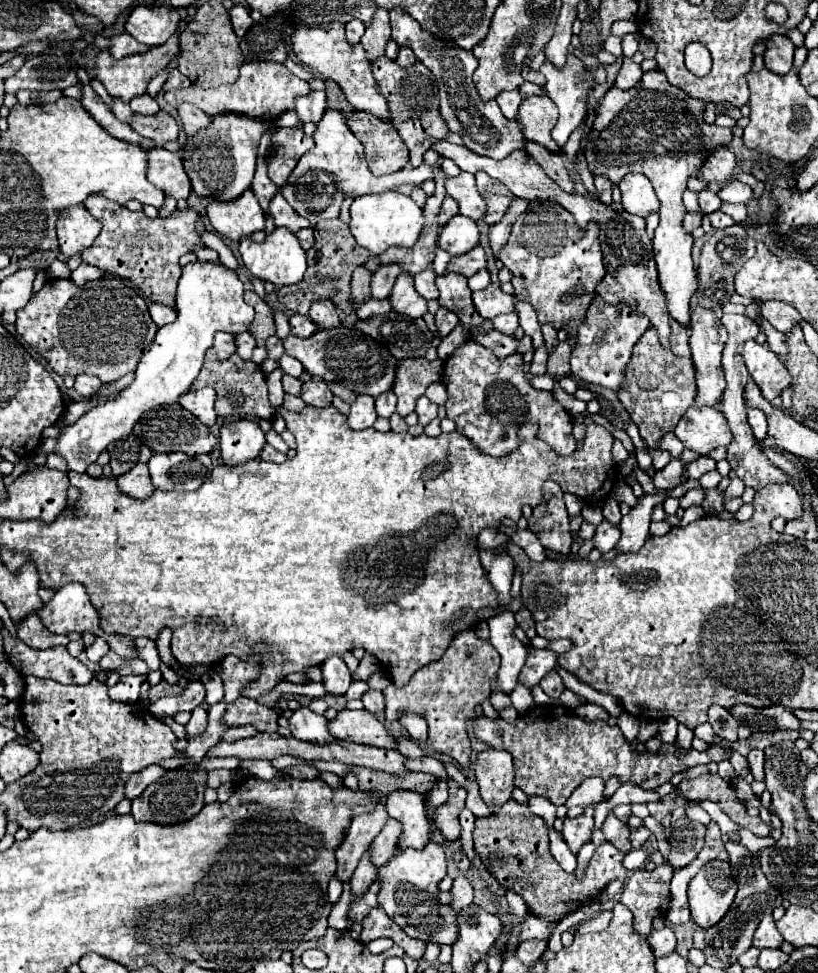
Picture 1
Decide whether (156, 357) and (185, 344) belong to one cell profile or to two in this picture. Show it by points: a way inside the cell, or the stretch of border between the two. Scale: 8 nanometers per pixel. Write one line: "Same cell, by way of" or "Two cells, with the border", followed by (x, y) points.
Same cell, by way of (170, 350)

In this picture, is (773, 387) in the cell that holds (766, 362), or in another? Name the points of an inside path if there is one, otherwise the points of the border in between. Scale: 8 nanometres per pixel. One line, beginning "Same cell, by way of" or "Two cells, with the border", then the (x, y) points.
Same cell, by way of (771, 374)

